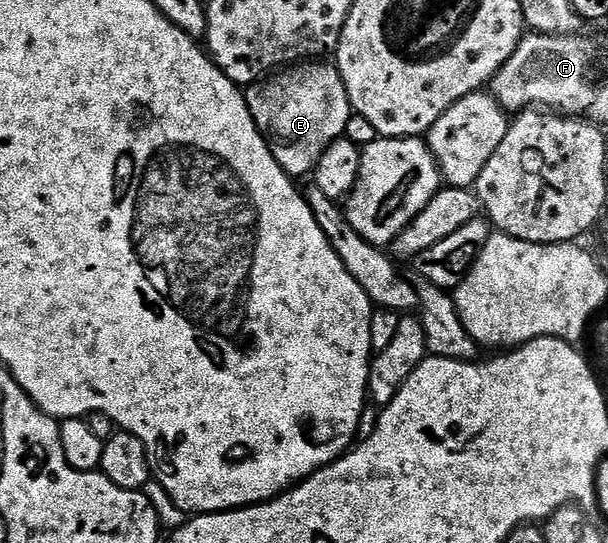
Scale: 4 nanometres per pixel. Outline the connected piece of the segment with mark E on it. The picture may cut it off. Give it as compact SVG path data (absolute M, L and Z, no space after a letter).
M294 63L260 81L254 81L244 90L244 95L247 107L251 111L251 119L255 119L279 167L283 167L286 175L294 179L305 179L312 174L327 147L331 147L333 141L345 136L347 119L351 116L347 87L336 64L333 63Z

